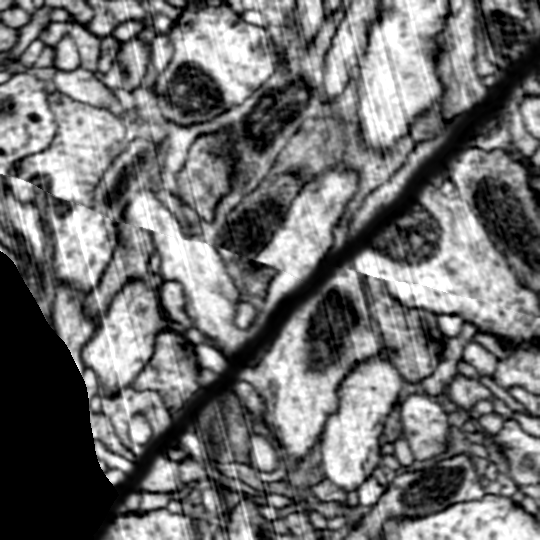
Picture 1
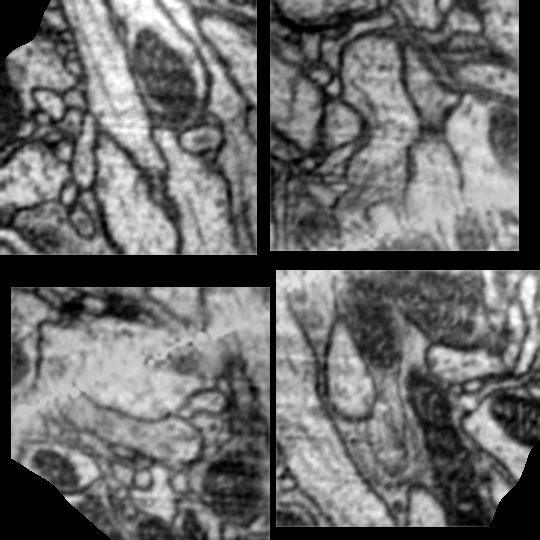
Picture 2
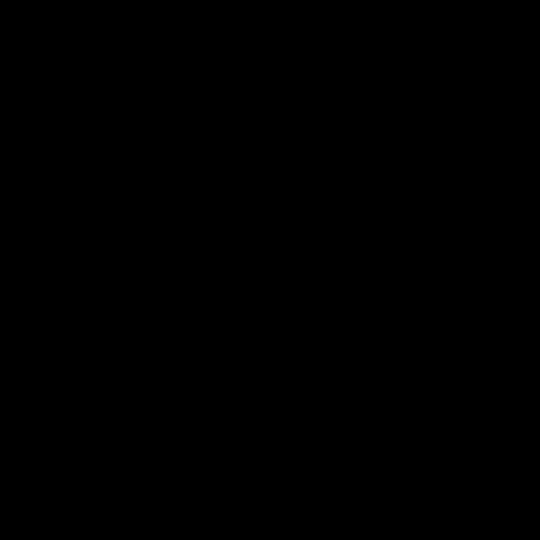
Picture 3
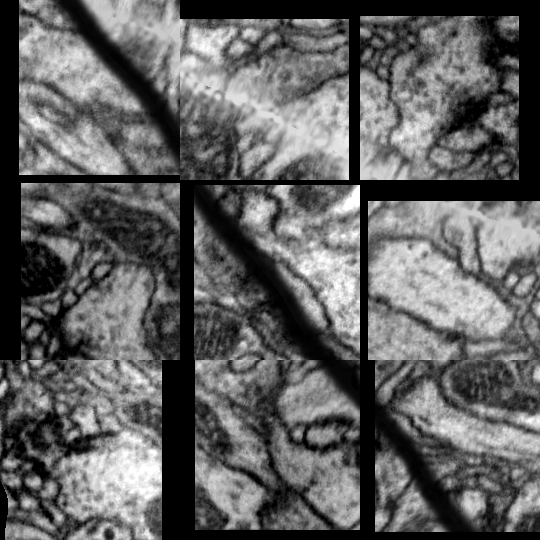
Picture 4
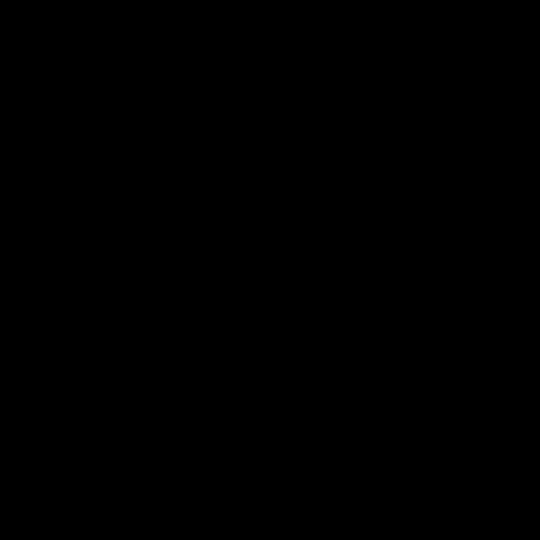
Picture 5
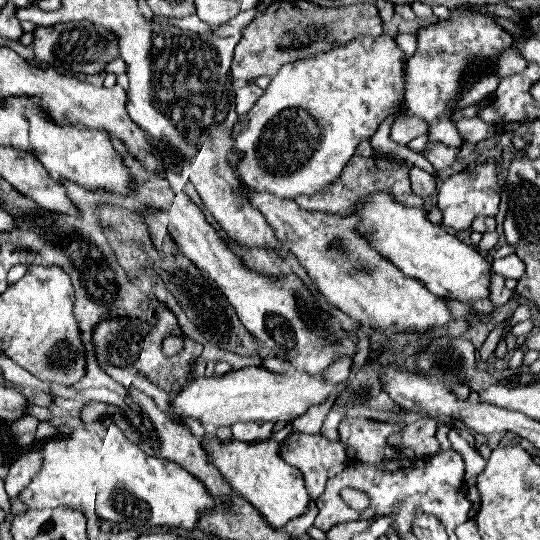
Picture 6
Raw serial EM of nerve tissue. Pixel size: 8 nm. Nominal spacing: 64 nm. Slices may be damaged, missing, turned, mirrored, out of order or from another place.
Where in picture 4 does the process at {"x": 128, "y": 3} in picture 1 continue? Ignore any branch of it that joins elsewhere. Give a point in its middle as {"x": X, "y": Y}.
{"x": 12, "y": 462}

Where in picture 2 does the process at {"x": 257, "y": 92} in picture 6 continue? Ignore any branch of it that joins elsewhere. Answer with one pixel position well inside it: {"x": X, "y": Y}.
{"x": 214, "y": 402}

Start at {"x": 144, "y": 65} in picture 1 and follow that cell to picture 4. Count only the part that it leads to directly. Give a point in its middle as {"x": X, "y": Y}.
{"x": 31, "y": 399}

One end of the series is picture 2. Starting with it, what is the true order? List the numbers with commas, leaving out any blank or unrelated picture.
2, 4, 6, 1

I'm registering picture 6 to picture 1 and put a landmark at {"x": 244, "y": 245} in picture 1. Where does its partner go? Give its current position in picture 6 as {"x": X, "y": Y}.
{"x": 225, "y": 326}

